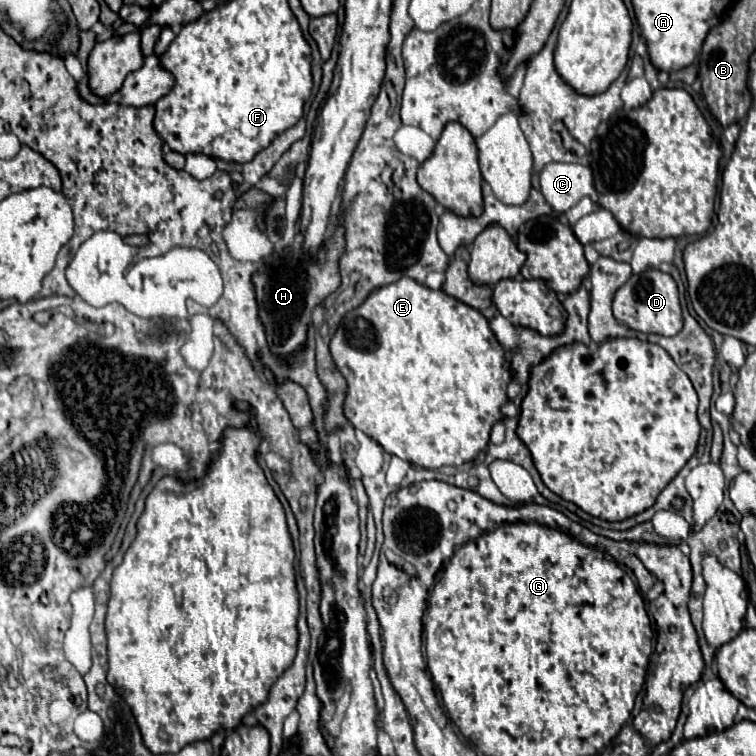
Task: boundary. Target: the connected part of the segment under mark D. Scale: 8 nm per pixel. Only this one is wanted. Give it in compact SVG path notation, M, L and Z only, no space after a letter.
M646 270L642 274L632 274L628 282L616 290L614 316L618 322L638 332L662 334L662 336L678 334L678 330L682 330L682 310L674 278L660 270Z

